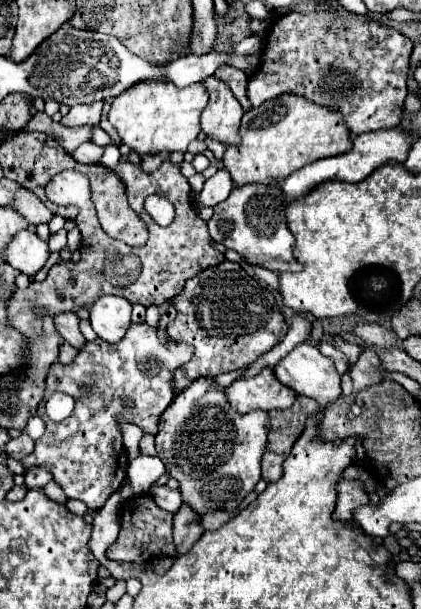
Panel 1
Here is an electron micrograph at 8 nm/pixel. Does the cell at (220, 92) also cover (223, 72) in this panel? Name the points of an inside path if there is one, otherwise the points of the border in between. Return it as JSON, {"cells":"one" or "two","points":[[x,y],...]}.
{"cells":"two","points":[[215,75],[220,81],[224,81],[226,85],[230,86],[234,97],[238,99],[243,107],[243,112]]}

